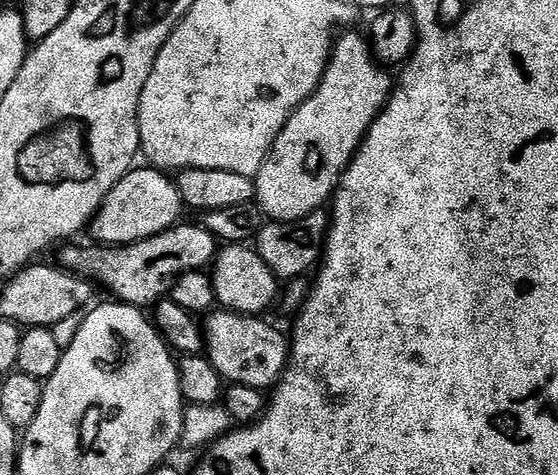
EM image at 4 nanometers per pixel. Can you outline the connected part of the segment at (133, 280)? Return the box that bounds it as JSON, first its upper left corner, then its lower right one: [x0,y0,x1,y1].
[57,222,217,309]

